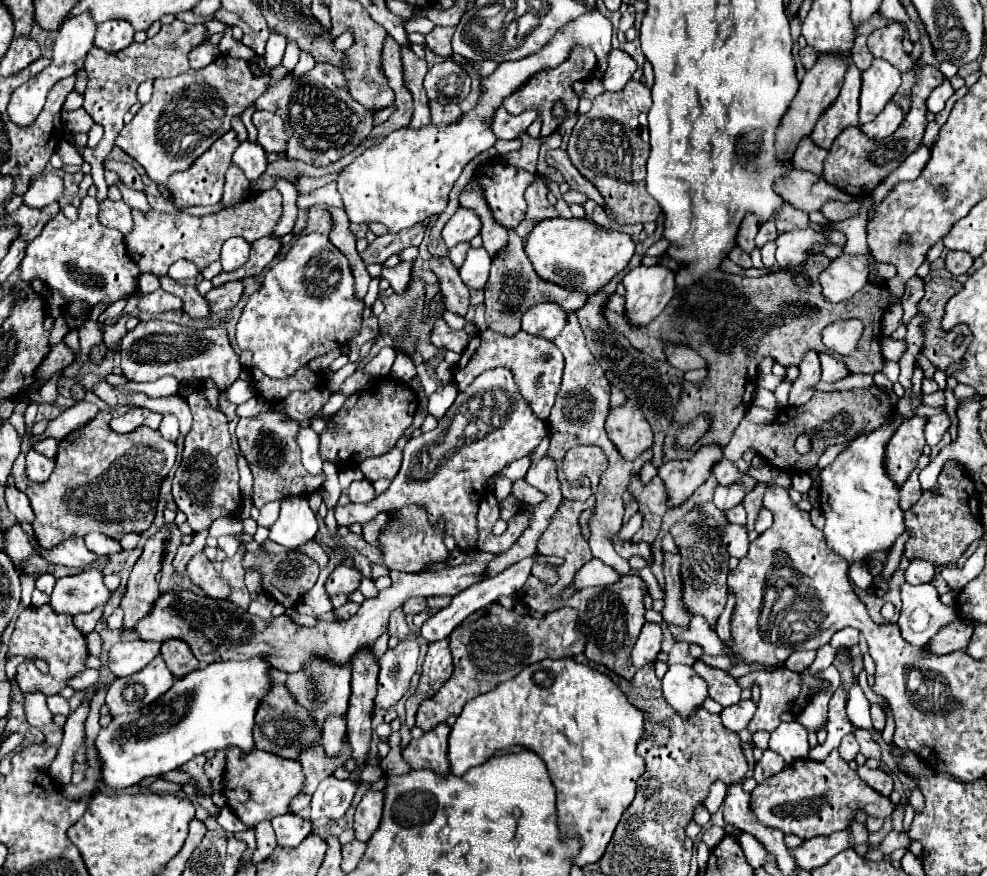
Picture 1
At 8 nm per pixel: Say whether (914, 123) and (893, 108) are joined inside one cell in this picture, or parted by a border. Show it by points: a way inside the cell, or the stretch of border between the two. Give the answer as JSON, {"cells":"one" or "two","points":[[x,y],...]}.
{"cells":"two","points":[[860,126],[860,129],[868,137],[883,139],[892,135],[900,127],[904,122],[905,114]]}

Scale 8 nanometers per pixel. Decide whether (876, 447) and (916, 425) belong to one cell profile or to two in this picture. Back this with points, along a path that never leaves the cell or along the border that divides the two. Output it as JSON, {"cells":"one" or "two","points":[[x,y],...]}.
{"cells":"two","points":[[901,486],[897,486],[885,470],[885,454],[887,453],[888,443],[892,435],[905,420]]}

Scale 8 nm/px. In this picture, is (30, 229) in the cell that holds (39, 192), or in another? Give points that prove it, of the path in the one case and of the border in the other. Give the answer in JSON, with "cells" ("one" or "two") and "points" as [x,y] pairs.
{"cells":"two","points":[[23,204],[30,205],[30,207],[40,208],[45,207],[46,205],[53,203],[54,201],[59,201]]}

